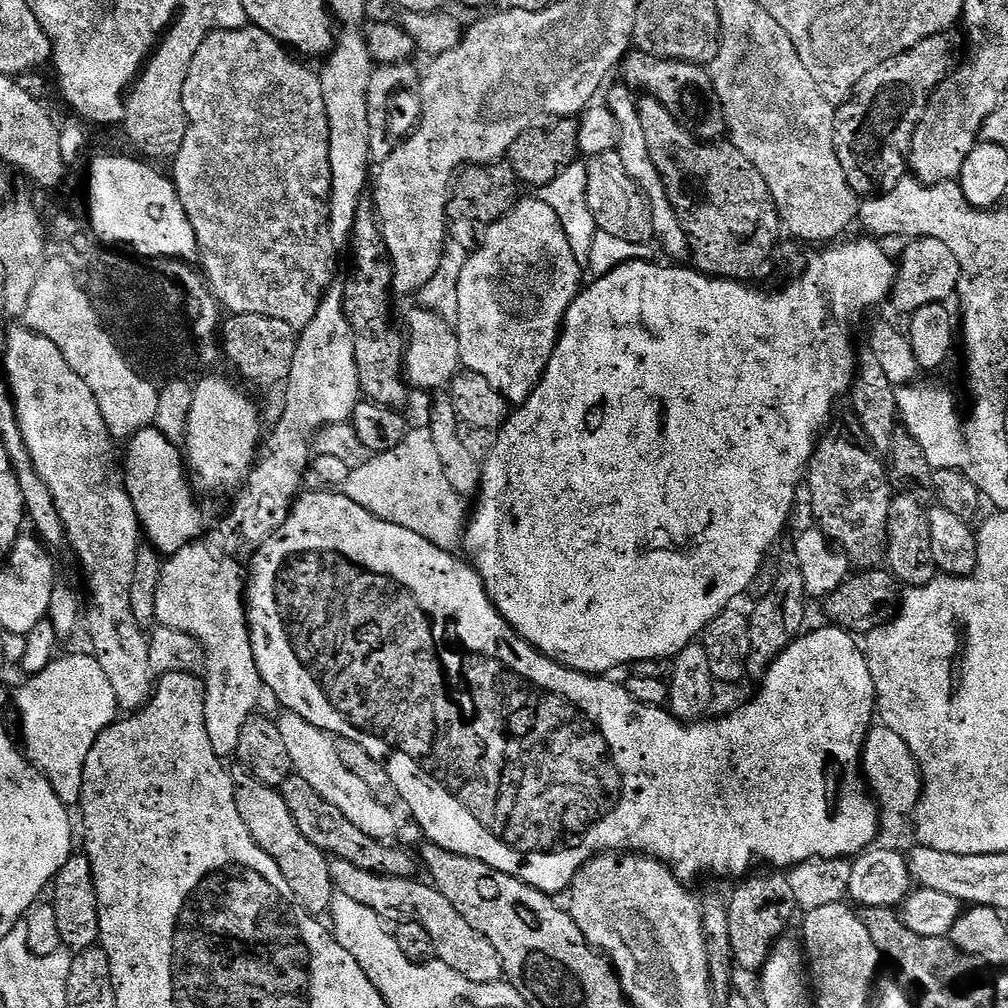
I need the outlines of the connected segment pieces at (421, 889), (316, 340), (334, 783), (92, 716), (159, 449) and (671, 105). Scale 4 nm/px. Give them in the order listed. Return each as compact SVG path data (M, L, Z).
M333 859L327 867L333 889L337 893L370 908L385 923L420 925L430 938L435 959L448 965L453 974L482 984L492 984L503 977L501 959L494 946L478 934L431 883L423 884L420 878L398 878L370 870L358 870L358 866L337 859Z
M329 287L320 300L314 318L310 318L308 325L299 333L286 387L288 389L284 392L284 413L281 414L280 421L277 422L276 429L268 440L269 453L263 459L260 458L246 474L244 481L235 491L237 494L228 518L224 522L226 531L234 532L238 537L253 544L259 543L279 528L279 524L289 511L290 503L299 495L302 482L301 470L305 471L310 464L310 441L327 424L351 421L352 411L361 399L362 393L354 362L352 332L349 330L348 320L344 314L343 287Z
M284 714L284 717L278 720L281 732L282 743L286 746L286 752L289 754L289 760L292 763L295 775L306 778L310 786L314 786L316 793L330 806L338 806L342 814L346 816L362 832L375 840L385 842L391 841L396 832L396 820L393 809L382 806L370 794L370 790L346 766L342 766L342 761L334 751L332 745L333 737L320 728L315 728L306 718Z
M88 652L53 657L28 680L32 683L32 710L26 710L26 723L20 726L25 755L33 767L47 777L55 796L64 806L77 807L85 755L98 734L117 721L120 712L114 690L100 664Z
M155 426L144 427L138 432L133 432L126 445L128 445L128 457L125 458L124 464L122 460L122 487L124 491L128 493L128 498L132 509L136 511L136 518L139 527L142 529L143 535L144 532L146 535L148 535L149 541L147 540L147 543L160 554L173 554L179 551L180 548L186 547L187 544L193 543L193 541L199 537L196 535L198 535L200 532L200 508L198 505L196 505L195 498L192 497L193 485L190 483L190 480L190 485L188 485L188 480L186 477L184 477L184 474L186 475L186 463L181 449L177 447L175 443L172 443L170 440L168 440L167 437L165 437L163 433L161 433Z
M632 50L624 56L622 68L623 66L622 80L628 88L641 88L644 94L655 98L681 125L694 130L701 141L716 142L721 139L725 131L724 122L719 111L714 110L711 75L701 65L687 64L684 60L665 60L659 56L650 56L646 52Z

